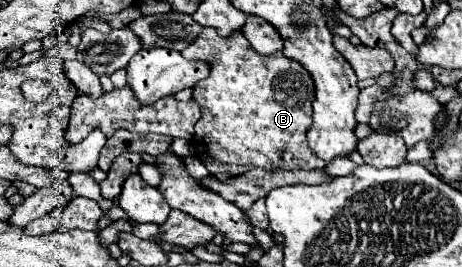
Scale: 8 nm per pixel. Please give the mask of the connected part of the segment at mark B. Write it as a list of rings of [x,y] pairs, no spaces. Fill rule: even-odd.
[[[203,29],[203,33],[183,51],[187,59],[205,61],[211,67],[211,75],[193,87],[193,101],[201,107],[201,119],[195,123],[193,155],[207,167],[207,171],[225,181],[253,167],[267,171],[277,169],[323,169],[325,163],[309,149],[307,129],[311,125],[311,103],[315,97],[315,85],[311,75],[295,61],[287,59],[281,51],[273,55],[259,55],[241,33],[227,39],[219,37],[215,29]]]

